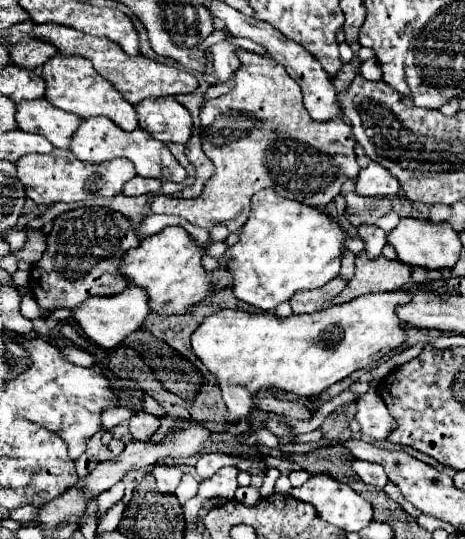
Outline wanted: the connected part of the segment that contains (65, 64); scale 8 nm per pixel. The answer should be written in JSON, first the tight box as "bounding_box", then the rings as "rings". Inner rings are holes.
{"bounding_box":[40,54,138,130],"rings":[[[56,54],[52,60],[48,60],[42,66],[40,76],[46,82],[44,98],[52,106],[66,110],[66,112],[72,112],[80,118],[98,116],[98,114],[108,116],[122,130],[136,130],[138,128],[136,108],[132,104],[128,104],[116,92],[116,88],[112,88],[112,84],[108,84],[108,80],[104,80],[102,76],[96,76],[96,70],[92,68],[92,64],[88,64],[88,60],[80,60],[80,56],[60,56],[60,54]]]}

